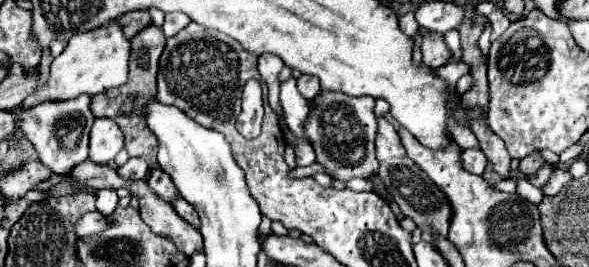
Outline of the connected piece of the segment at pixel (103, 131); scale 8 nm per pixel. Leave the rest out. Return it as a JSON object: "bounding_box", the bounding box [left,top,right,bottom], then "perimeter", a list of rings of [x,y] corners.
{"bounding_box":[89,118,123,164],"perimeter":[[[97,118],[91,128],[89,158],[97,164],[111,162],[123,150],[123,132],[111,118]]]}

